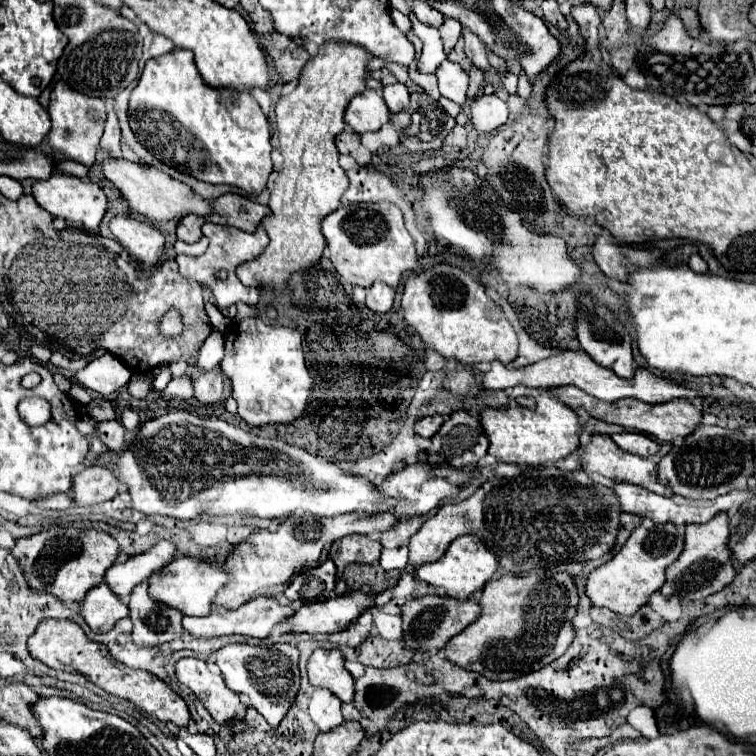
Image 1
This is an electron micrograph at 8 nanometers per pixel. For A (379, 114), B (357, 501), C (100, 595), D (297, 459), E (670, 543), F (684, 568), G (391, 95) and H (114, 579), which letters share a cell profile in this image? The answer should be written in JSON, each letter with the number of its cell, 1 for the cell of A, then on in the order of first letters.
{"A":1,"B":2,"C":3,"D":2,"E":4,"F":5,"G":6,"H":7}

